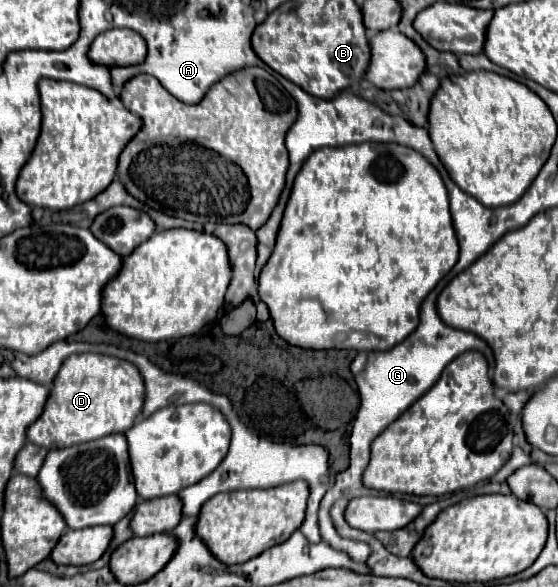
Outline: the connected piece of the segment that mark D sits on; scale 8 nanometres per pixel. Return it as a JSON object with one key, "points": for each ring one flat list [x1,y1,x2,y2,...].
{"points":[[82,353,82,355,70,355,58,373,58,379,54,379,54,389,50,391,50,399,44,407,44,413,32,427,28,427,28,441,34,445,42,445,46,449,52,449,52,445,64,445,72,447,78,443,94,441,112,433,126,433,142,415,146,399,146,387,142,373,138,373,138,367,134,363,128,363,118,357,110,355,98,355,98,353]]}

